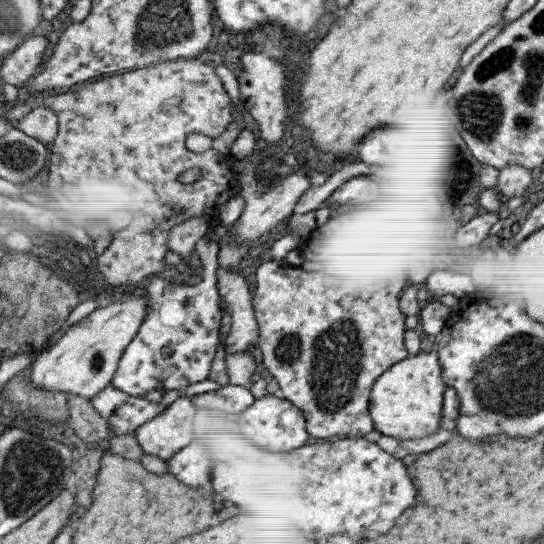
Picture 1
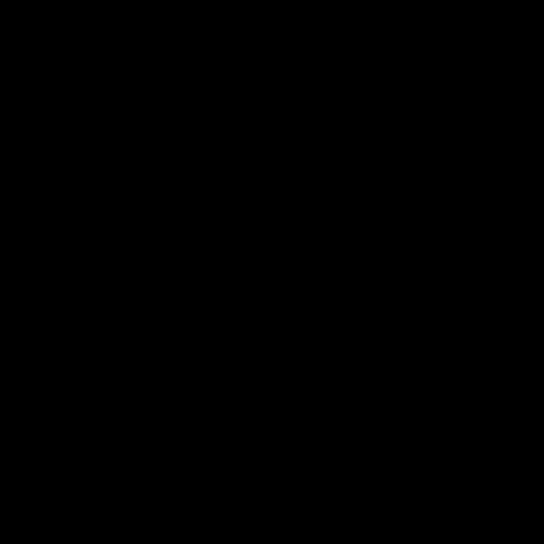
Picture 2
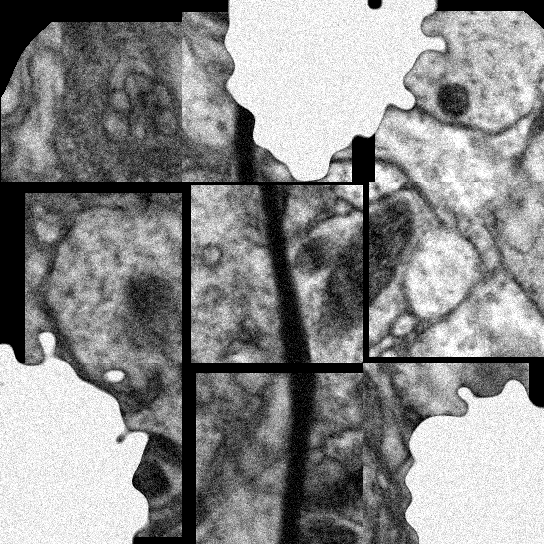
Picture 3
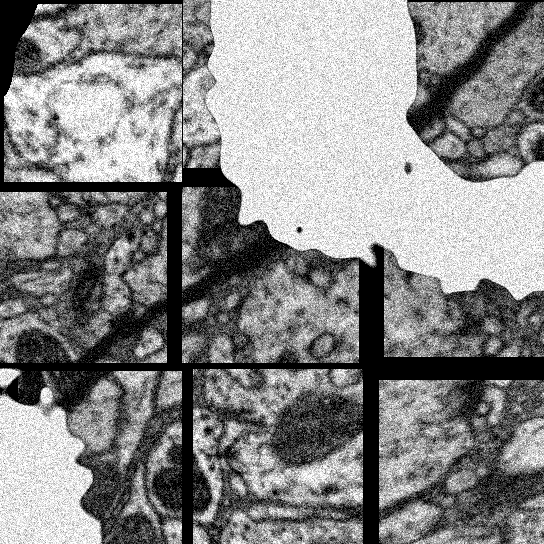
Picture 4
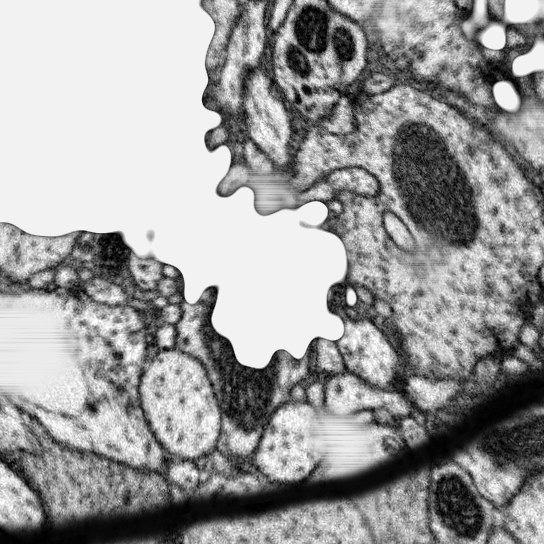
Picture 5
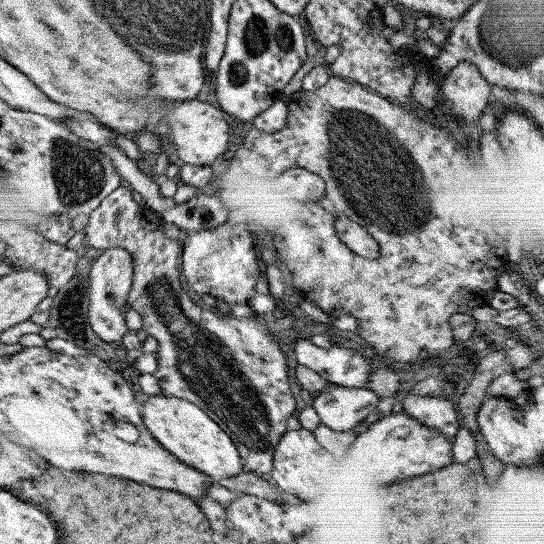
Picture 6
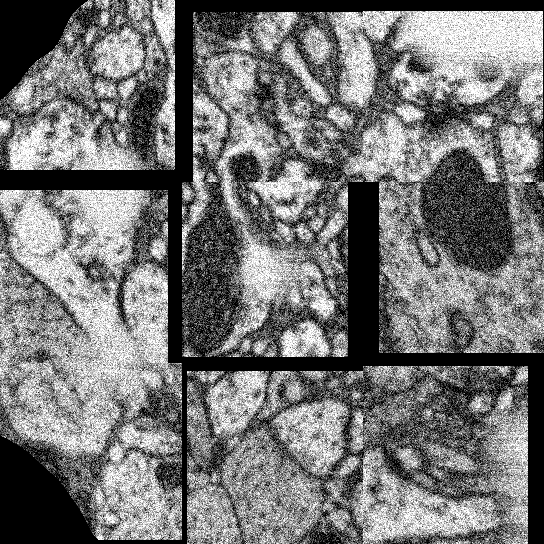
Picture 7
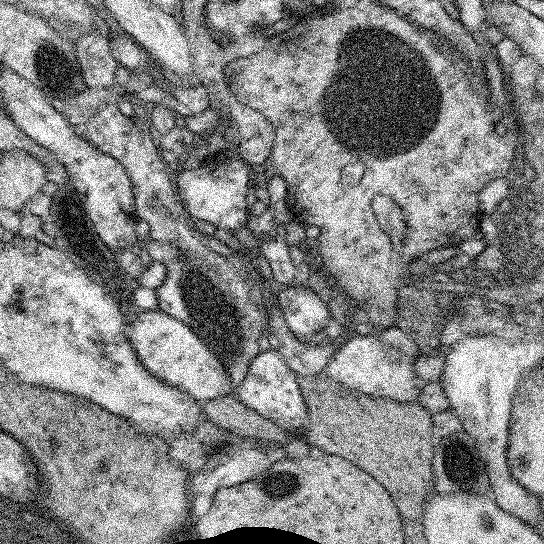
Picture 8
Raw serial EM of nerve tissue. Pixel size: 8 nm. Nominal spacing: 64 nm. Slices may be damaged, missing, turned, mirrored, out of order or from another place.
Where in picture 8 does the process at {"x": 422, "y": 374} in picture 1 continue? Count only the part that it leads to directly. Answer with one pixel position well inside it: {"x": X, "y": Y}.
{"x": 173, "y": 354}

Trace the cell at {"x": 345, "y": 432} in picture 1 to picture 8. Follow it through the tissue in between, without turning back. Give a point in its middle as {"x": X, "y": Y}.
{"x": 206, "y": 292}

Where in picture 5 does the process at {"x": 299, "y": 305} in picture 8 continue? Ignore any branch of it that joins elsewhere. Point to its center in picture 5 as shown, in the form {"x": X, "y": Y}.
{"x": 342, "y": 393}

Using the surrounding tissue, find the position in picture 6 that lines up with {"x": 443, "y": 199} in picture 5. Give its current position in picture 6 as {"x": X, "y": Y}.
{"x": 390, "y": 184}

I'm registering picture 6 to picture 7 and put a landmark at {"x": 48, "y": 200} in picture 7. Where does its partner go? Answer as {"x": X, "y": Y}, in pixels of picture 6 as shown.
{"x": 32, "y": 402}

